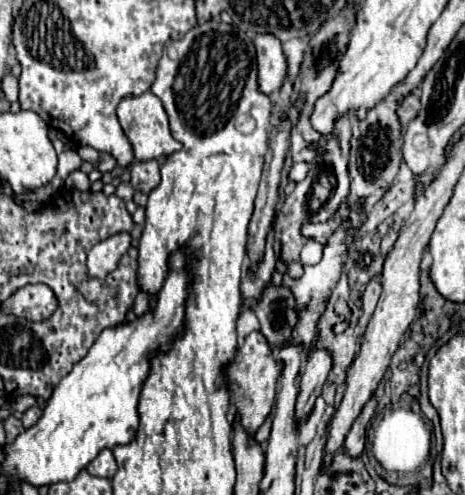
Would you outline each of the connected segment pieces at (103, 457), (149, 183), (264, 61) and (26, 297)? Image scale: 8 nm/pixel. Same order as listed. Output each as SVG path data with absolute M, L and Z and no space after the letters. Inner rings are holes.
M103 450L97 454L97 458L87 466L87 472L93 476L103 476L103 478L113 478L113 474L117 472L117 464L115 458L111 454L111 450Z
M157 160L135 162L131 166L131 184L135 190L149 194L159 184L159 163Z
M259 34L255 38L257 66L259 66L259 92L271 96L283 86L287 74L287 62L281 50L281 42L273 34Z
M33 284L17 290L5 304L5 312L25 316L29 320L43 320L57 308L55 294L45 284Z

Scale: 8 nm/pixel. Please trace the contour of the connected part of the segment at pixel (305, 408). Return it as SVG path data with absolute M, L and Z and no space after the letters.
M321 348L311 350L311 354L307 356L307 360L303 364L303 372L301 372L301 380L299 380L299 396L297 396L297 404L295 404L297 426L301 426L311 416L311 412L315 408L315 400L321 396L329 370L331 370L331 358L329 358L327 350L321 350Z

